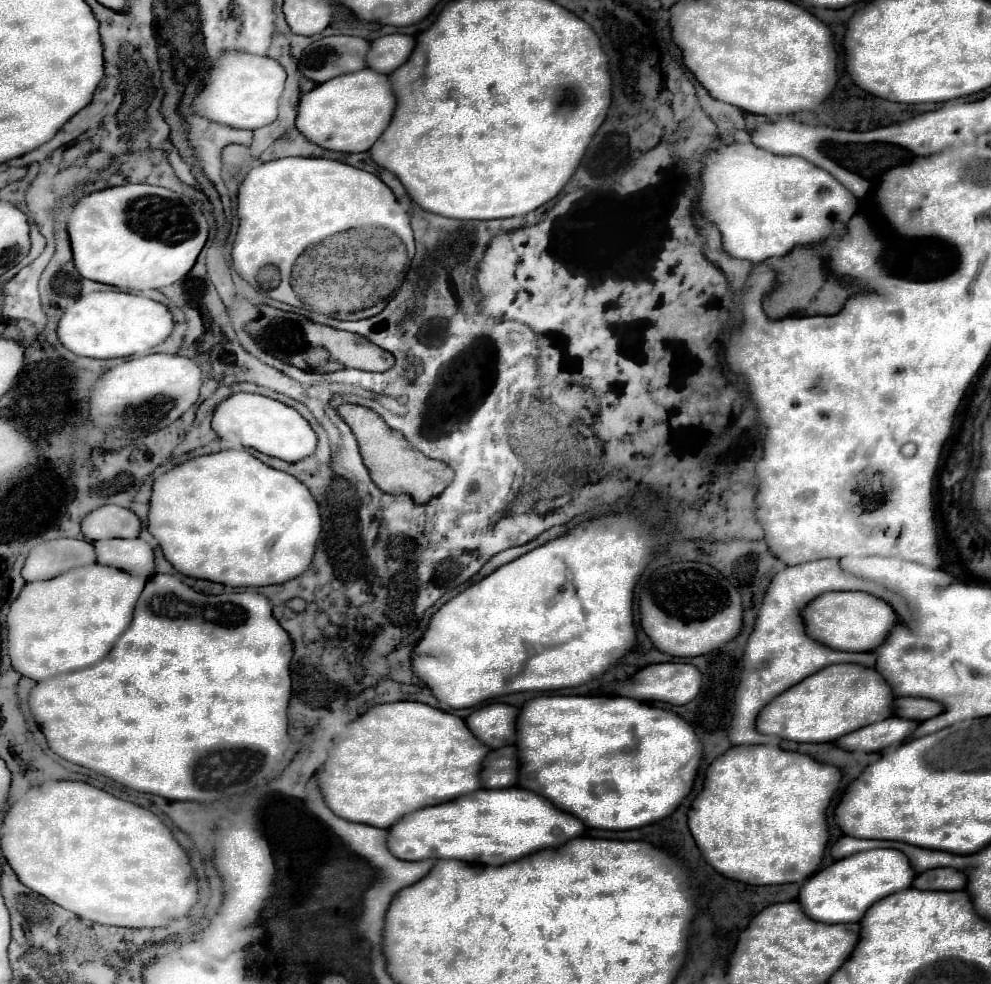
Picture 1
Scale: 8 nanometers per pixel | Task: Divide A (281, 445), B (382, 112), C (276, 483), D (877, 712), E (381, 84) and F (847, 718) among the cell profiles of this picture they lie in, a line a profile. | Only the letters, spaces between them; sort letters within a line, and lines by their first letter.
A
B E
C
D F

